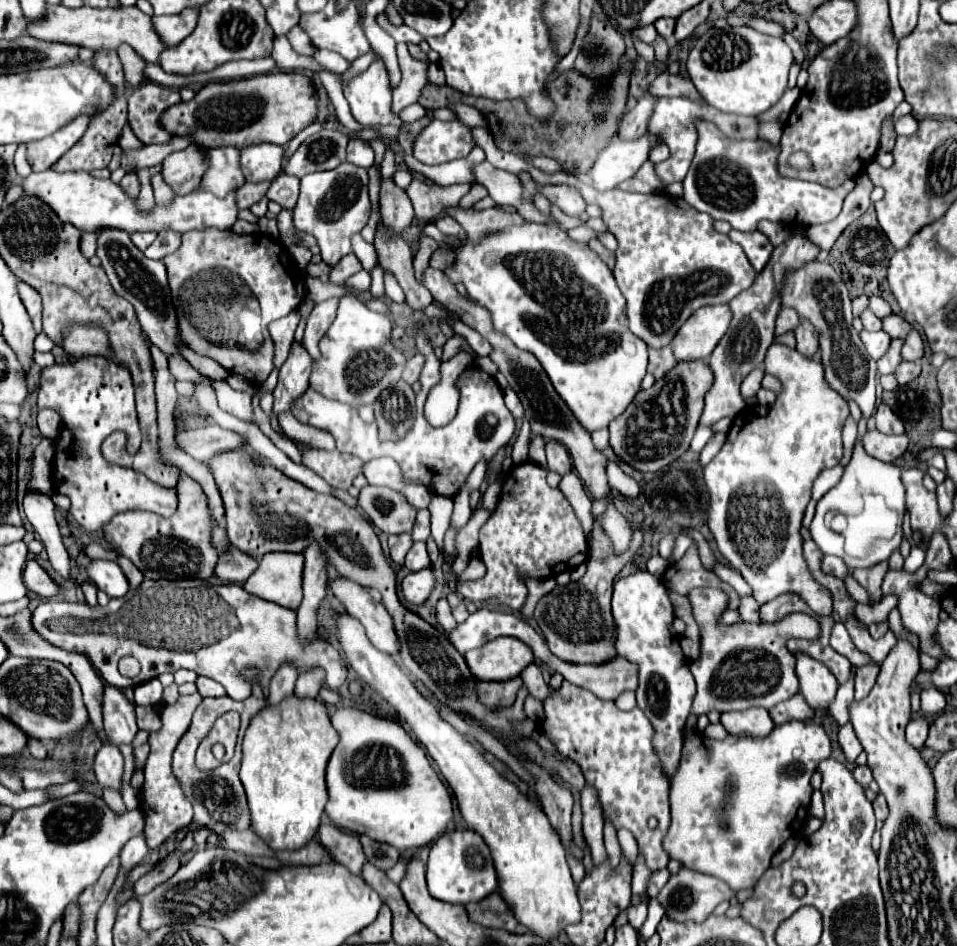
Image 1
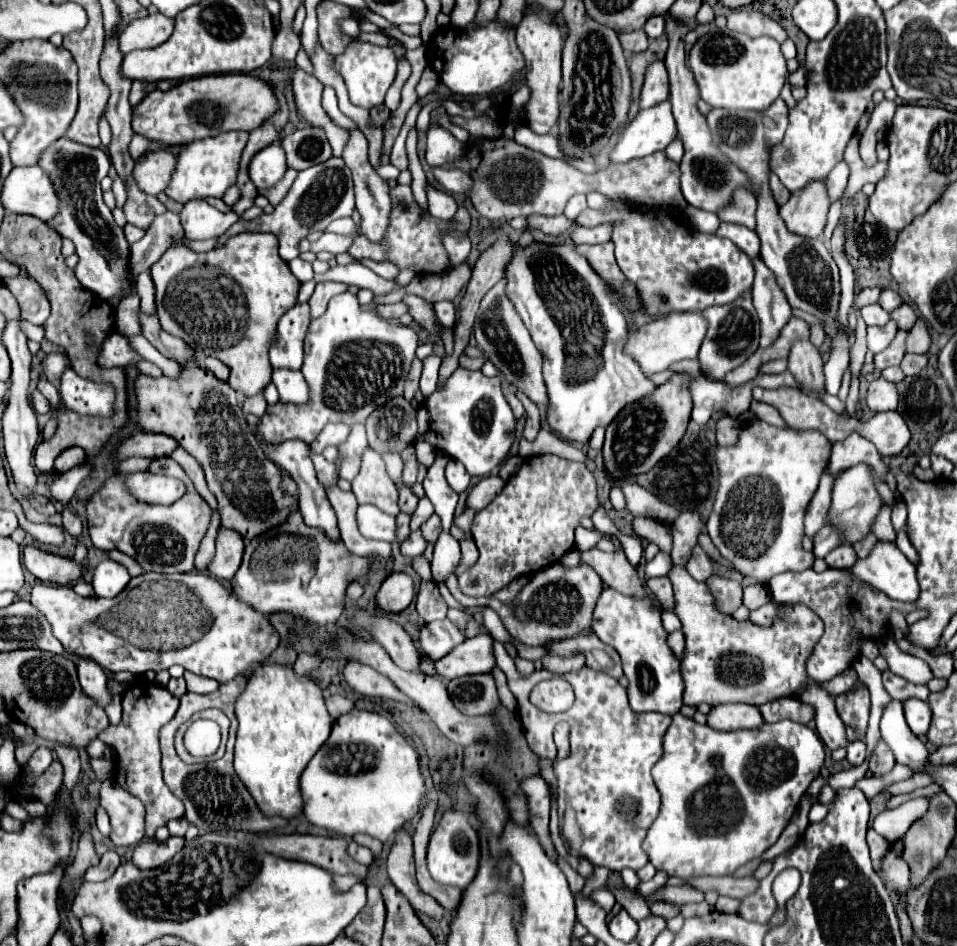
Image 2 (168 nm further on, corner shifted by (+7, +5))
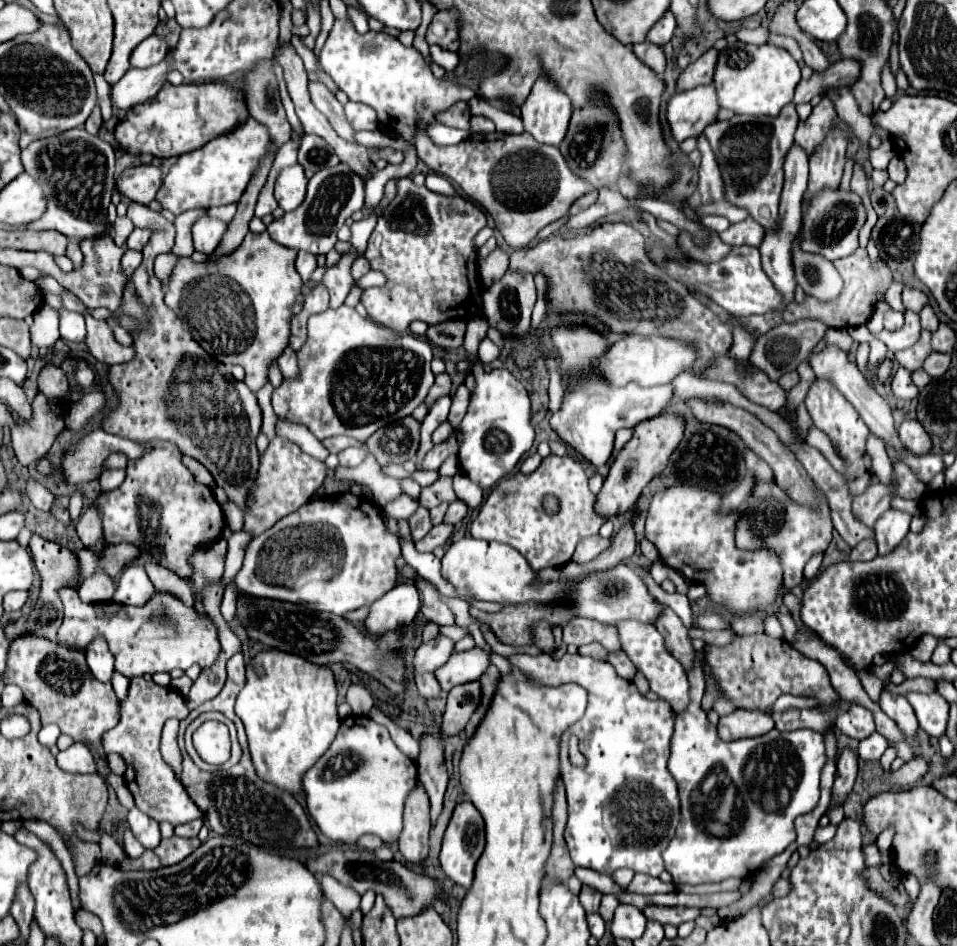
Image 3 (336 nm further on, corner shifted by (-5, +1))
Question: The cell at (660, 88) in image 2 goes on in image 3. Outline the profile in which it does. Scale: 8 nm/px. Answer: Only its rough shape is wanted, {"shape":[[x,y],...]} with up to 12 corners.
{"shape":[[716,48],[702,54],[678,78],[678,92],[712,84]]}

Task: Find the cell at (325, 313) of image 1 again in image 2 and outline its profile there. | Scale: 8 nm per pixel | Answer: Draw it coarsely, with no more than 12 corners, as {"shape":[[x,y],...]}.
{"shape":[[320,282],[310,298],[310,318],[324,314],[332,296],[346,284]]}

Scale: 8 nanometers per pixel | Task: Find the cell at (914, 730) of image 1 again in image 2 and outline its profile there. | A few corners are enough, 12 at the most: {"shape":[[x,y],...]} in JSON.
{"shape":[[918,698],[904,700],[910,730],[922,736],[928,730],[932,712]]}

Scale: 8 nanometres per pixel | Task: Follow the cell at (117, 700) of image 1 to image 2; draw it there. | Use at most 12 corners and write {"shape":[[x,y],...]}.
{"shape":[[92,660],[78,662],[84,694],[100,708],[112,704],[106,672]]}

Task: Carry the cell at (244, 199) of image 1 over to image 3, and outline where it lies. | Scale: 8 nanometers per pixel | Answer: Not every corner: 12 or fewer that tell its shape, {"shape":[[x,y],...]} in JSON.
{"shape":[[236,204],[208,210],[210,216],[230,222],[236,214]]}

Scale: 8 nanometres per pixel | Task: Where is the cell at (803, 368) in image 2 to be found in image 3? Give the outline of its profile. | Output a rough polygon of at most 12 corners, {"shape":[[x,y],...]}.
{"shape":[[818,378],[806,404],[846,470],[850,496],[870,486],[868,426],[854,406]]}

